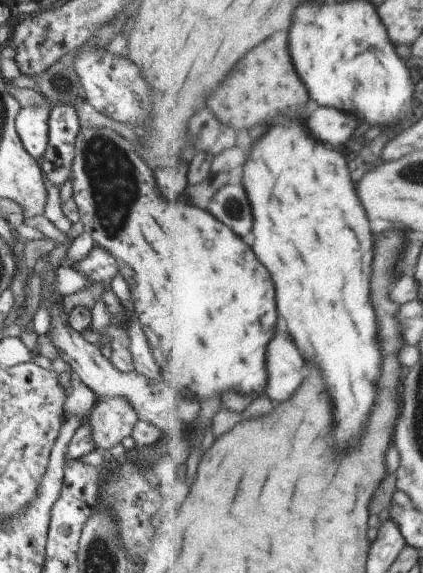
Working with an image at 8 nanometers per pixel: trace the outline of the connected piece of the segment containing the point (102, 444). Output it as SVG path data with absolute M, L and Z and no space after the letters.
M107 397L97 399L88 413L86 424L91 427L95 451L103 453L123 437L130 436L137 413L124 398Z

